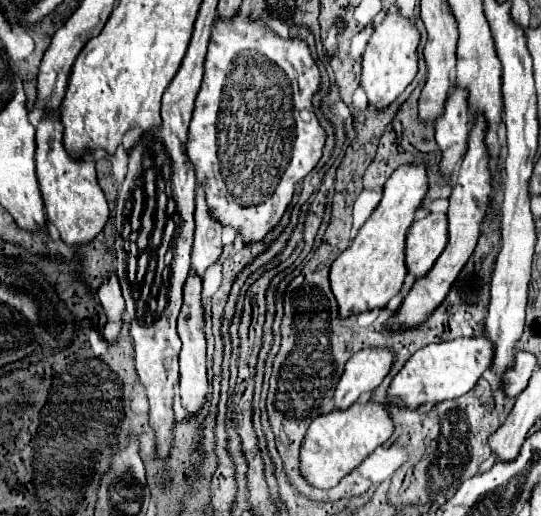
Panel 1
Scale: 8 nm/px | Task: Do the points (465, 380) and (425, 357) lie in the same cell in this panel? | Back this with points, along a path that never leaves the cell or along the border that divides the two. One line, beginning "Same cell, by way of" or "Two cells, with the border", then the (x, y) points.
Same cell, by way of (439, 376)

